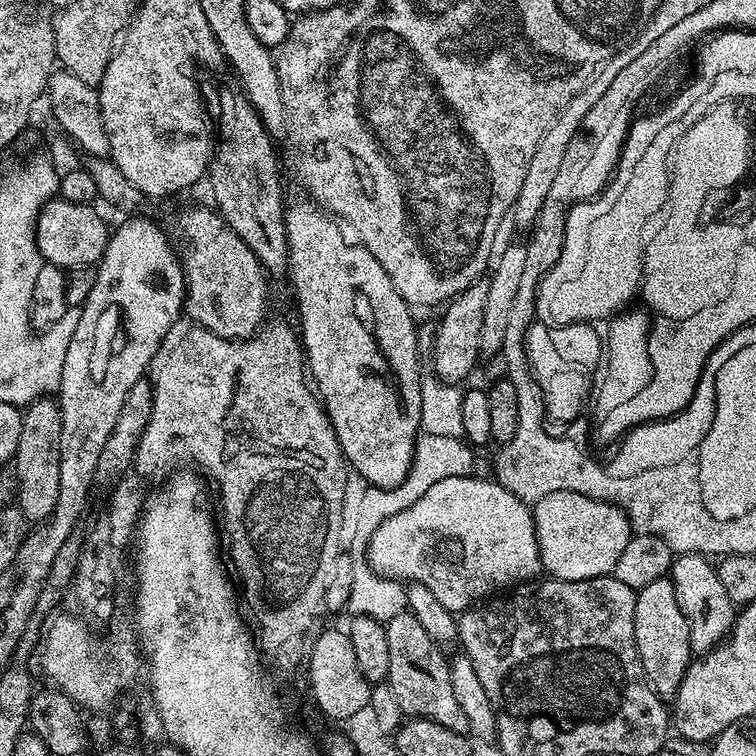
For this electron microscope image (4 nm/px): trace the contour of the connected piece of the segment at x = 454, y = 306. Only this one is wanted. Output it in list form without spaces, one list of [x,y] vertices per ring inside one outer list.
[[[476,280],[466,290],[462,290],[443,309],[444,317],[436,328],[436,341],[432,344],[432,368],[435,379],[444,384],[463,385],[463,380],[476,368],[476,362],[482,358],[482,326],[486,318],[486,294],[488,280]]]

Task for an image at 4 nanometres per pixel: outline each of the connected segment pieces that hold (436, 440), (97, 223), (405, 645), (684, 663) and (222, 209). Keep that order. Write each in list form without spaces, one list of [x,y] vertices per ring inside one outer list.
[[[424,432],[416,443],[412,466],[406,478],[393,488],[365,487],[360,501],[356,504],[356,540],[360,544],[368,544],[372,535],[384,525],[386,518],[394,518],[394,514],[402,514],[406,506],[414,506],[430,486],[442,482],[445,478],[462,478],[473,475],[476,467],[477,453],[473,445],[464,438],[445,438],[443,434]]]
[[[59,196],[45,205],[37,218],[36,246],[47,263],[65,270],[88,268],[99,263],[108,245],[110,228],[95,208],[92,204],[70,203]]]
[[[405,610],[402,614],[387,620],[386,640],[390,642],[390,670],[388,671],[387,682],[394,688],[405,717],[433,720],[438,722],[440,726],[446,726],[446,730],[467,733],[466,713],[462,710],[457,695],[454,694],[454,682],[450,682],[449,657],[444,656],[445,649],[436,644],[434,638],[430,638],[430,634],[426,634],[422,622],[418,622],[416,615]]]
[[[668,576],[658,578],[658,582],[650,582],[650,586],[637,591],[634,634],[640,661],[648,681],[652,683],[652,689],[661,698],[675,697],[676,691],[682,686],[682,678],[686,678],[686,670],[693,662],[694,653],[688,619],[686,614],[682,614],[682,606],[678,604],[676,591]]]
[[[224,88],[220,92],[220,132],[218,128],[218,139],[215,141],[210,161],[212,196],[217,204],[215,207],[224,217],[224,221],[240,235],[242,242],[250,246],[265,273],[273,277],[285,275],[288,272],[288,235],[284,225],[286,199],[284,200],[284,192],[280,189],[280,164],[276,161],[275,150],[272,149],[273,137],[260,121],[260,116],[243,91],[233,88]]]

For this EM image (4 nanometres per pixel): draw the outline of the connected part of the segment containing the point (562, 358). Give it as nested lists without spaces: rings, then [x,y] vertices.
[[[533,323],[528,330],[528,358],[538,386],[546,393],[546,416],[574,422],[585,411],[593,395],[592,383],[599,365],[602,338],[594,332],[580,332],[579,327],[567,324]]]

